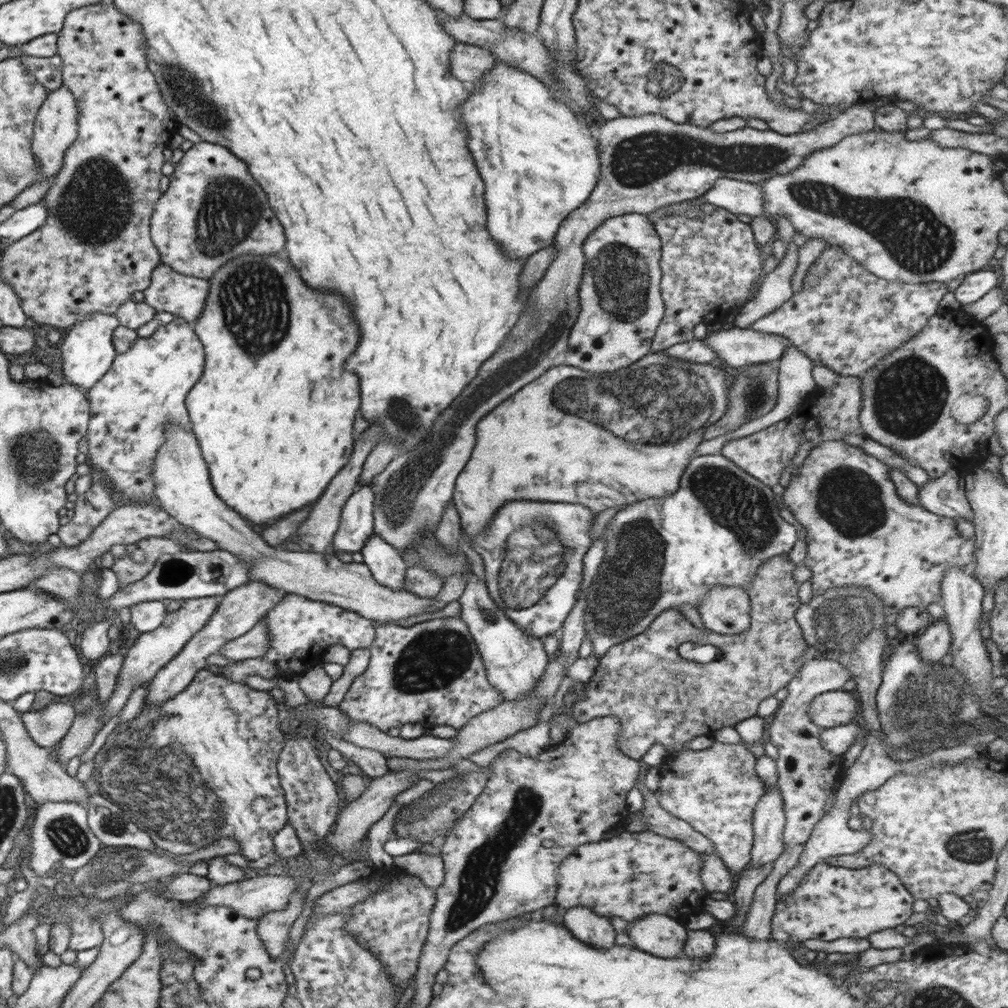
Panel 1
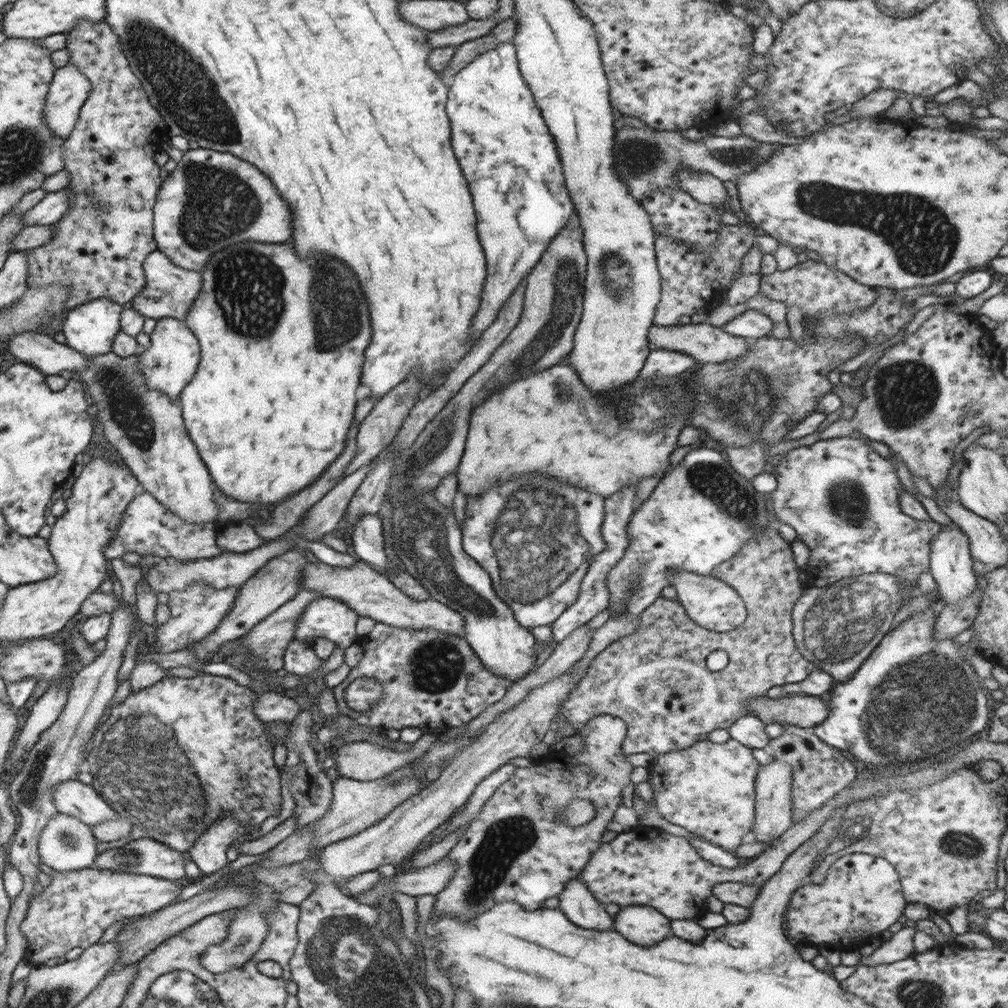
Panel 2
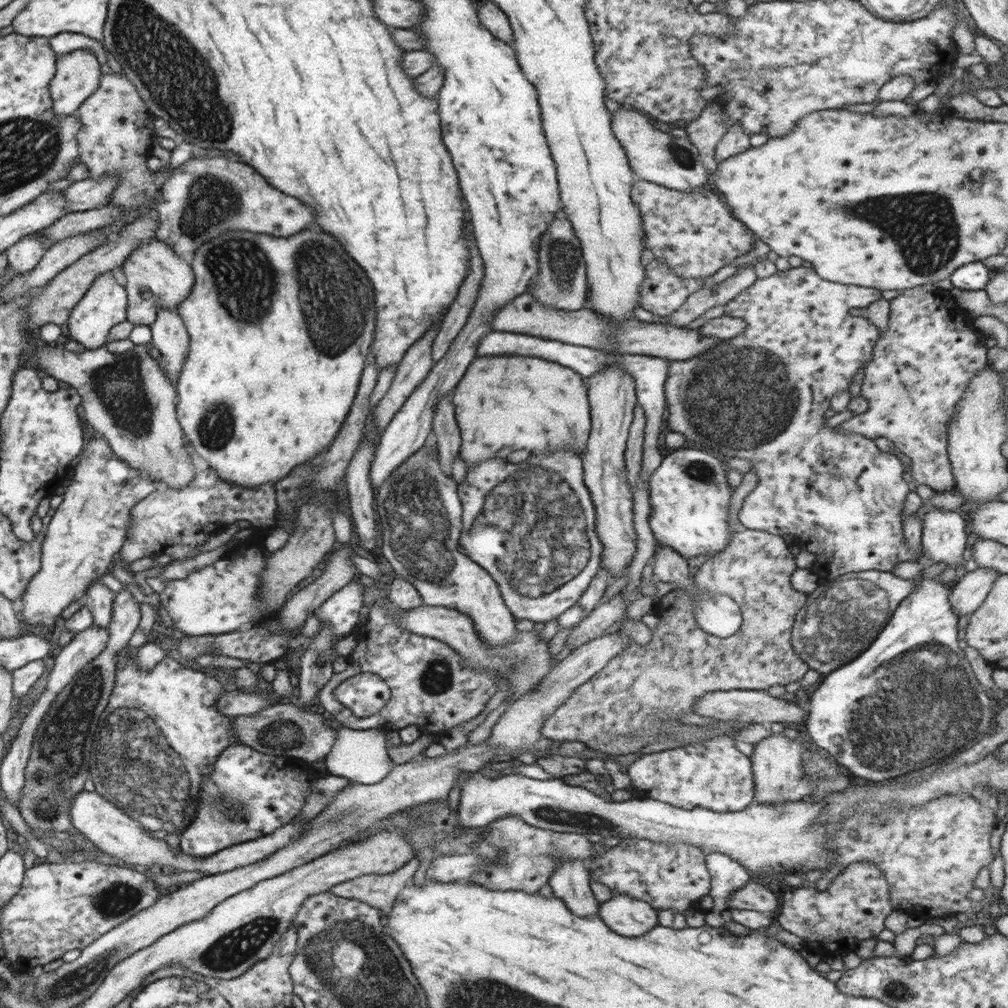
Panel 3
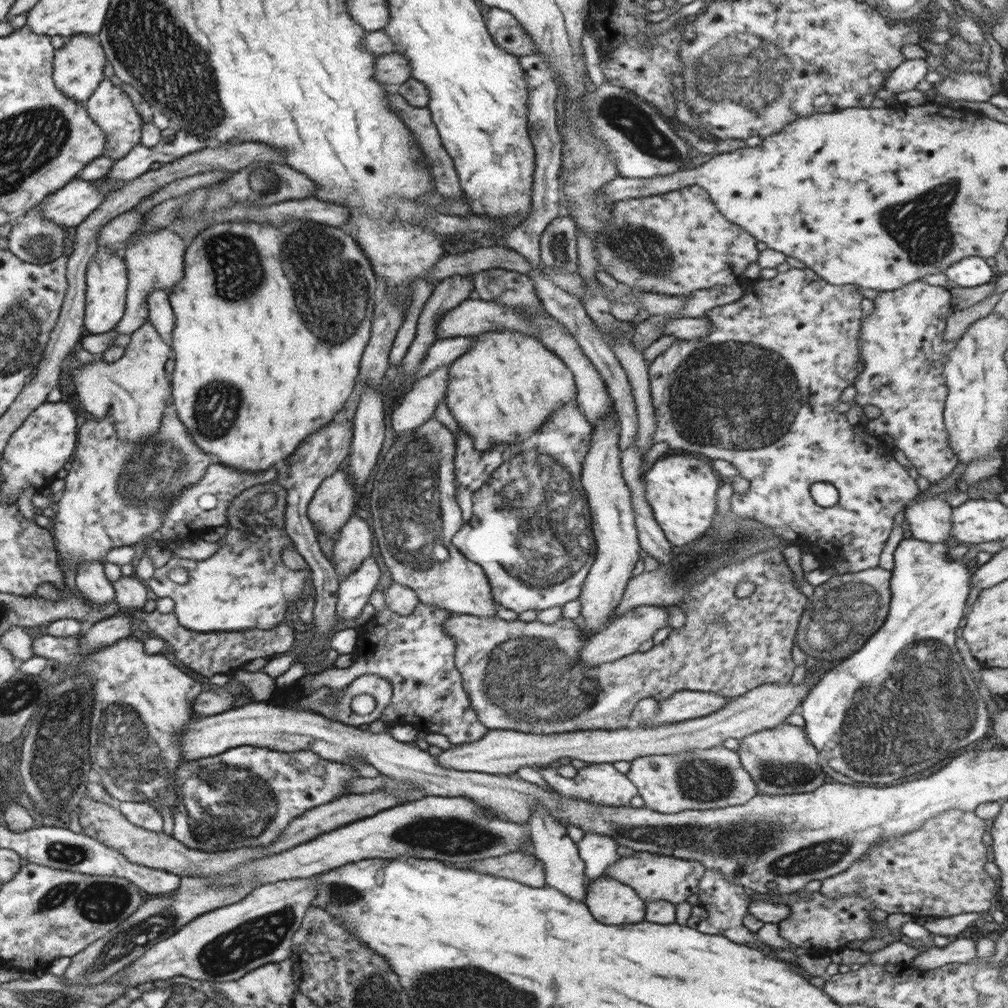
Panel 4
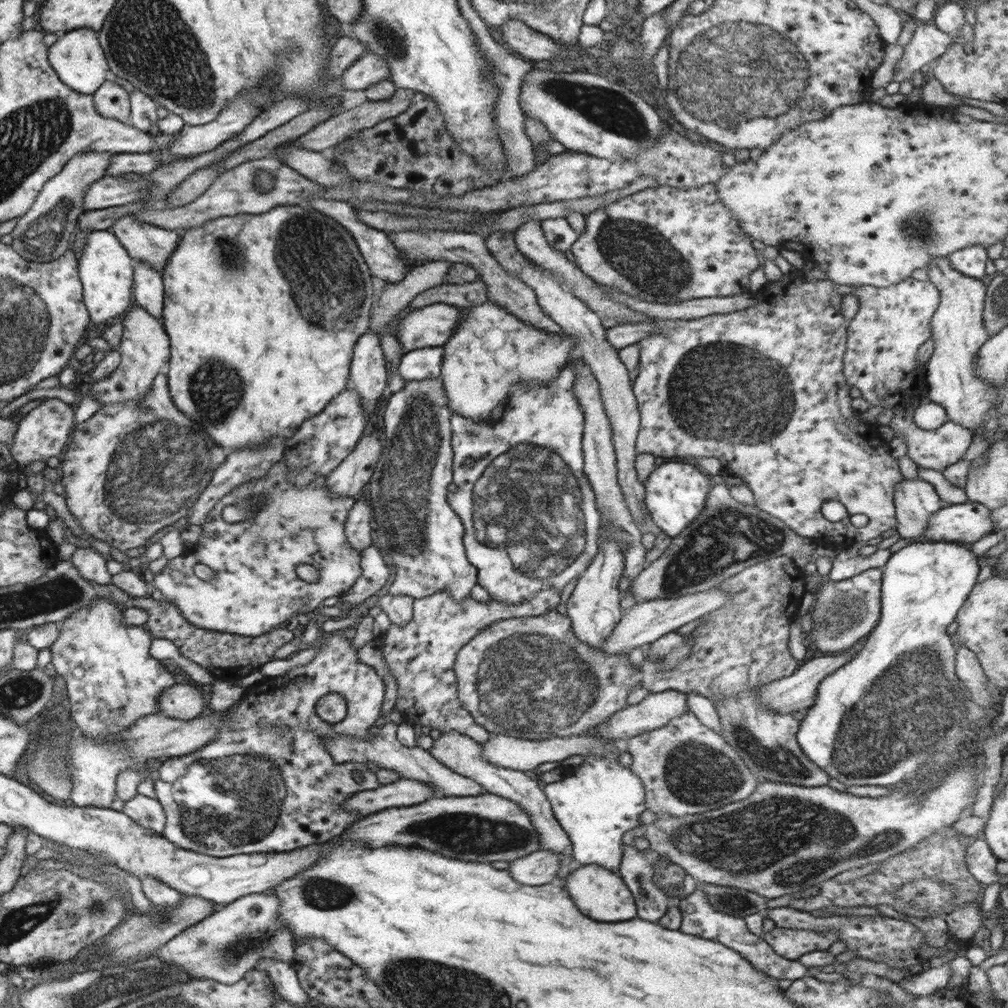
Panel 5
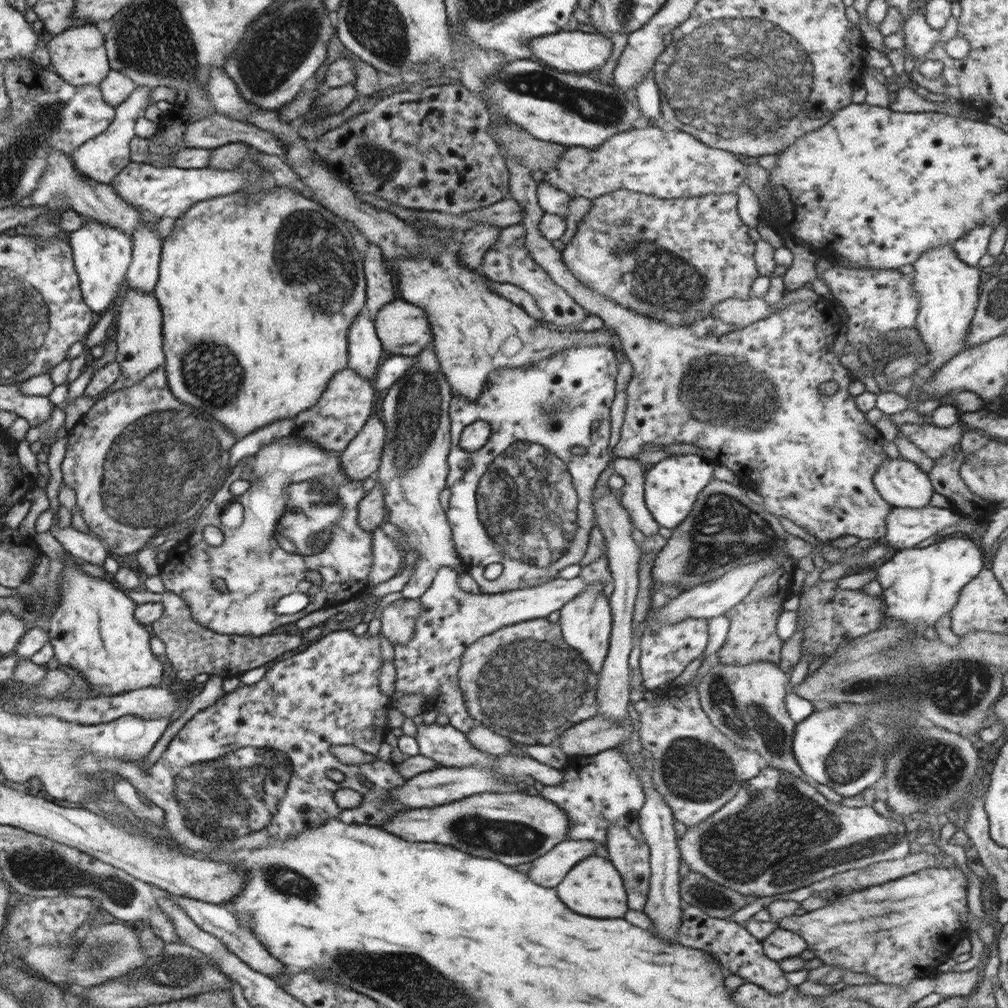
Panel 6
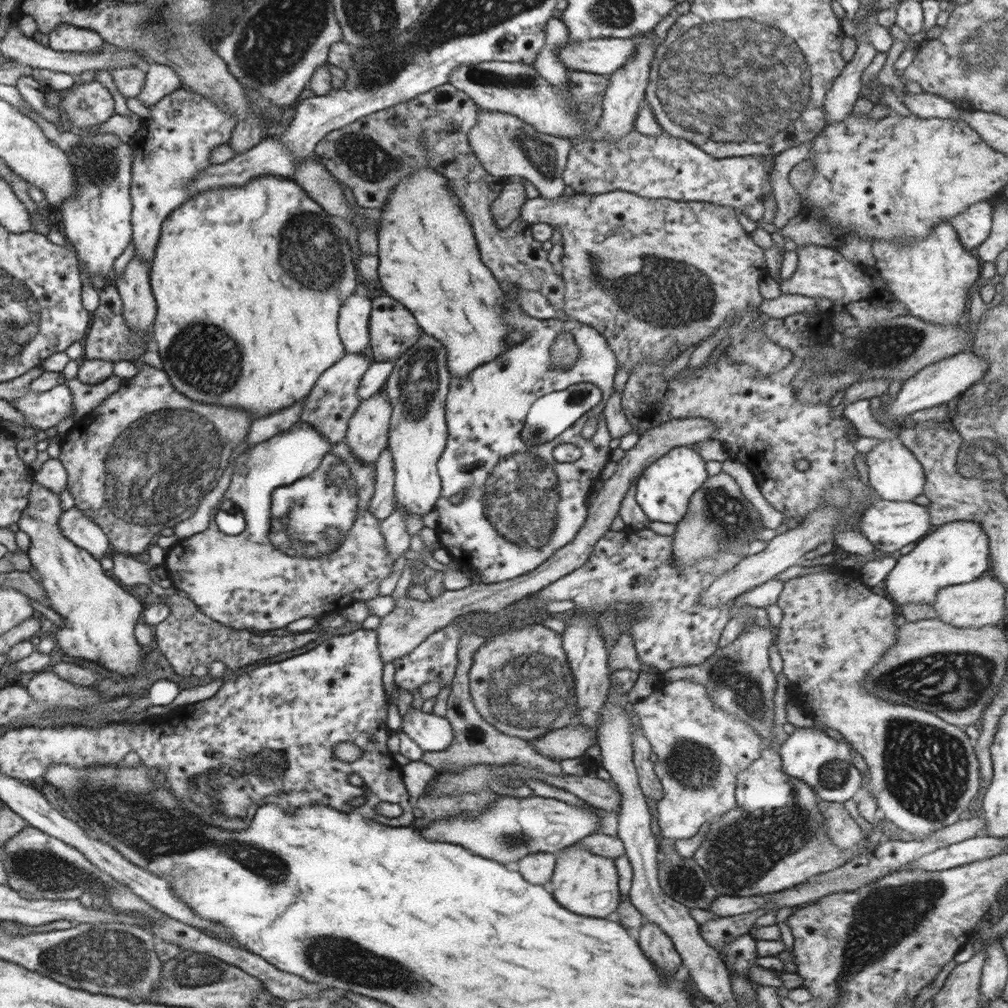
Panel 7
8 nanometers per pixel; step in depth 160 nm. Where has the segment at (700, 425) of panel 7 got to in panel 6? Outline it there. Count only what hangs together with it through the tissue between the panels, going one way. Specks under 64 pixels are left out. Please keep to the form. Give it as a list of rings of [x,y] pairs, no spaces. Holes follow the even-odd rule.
[[[418,599],[396,600],[382,609],[380,633],[393,645],[406,644],[415,633],[415,626],[420,616]]]

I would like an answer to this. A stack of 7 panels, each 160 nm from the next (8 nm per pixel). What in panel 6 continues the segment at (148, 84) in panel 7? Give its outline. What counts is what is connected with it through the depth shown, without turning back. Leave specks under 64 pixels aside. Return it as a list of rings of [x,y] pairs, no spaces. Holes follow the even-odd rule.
[[[138,85],[133,90],[133,93],[115,108],[115,118],[108,130],[100,134],[100,136],[96,136],[96,138],[88,139],[78,147],[78,151],[70,156],[73,165],[80,171],[80,174],[108,185],[112,183],[121,169],[132,161],[129,153],[129,144],[136,137],[135,121],[144,117],[148,106],[154,104],[150,99],[152,90],[151,86]]]

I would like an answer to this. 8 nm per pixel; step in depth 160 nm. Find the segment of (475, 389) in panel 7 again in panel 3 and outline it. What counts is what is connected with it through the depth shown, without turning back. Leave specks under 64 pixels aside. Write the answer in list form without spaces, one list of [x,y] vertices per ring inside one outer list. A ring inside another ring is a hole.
[[[556,450],[552,454],[532,454],[526,462],[522,462],[516,458],[511,466],[504,459],[490,459],[480,462],[476,468],[470,468],[466,478],[458,487],[458,497],[463,508],[462,515],[462,534],[459,540],[461,551],[464,552],[474,563],[485,568],[490,576],[497,582],[501,598],[504,600],[506,607],[510,609],[510,613],[514,615],[516,620],[532,620],[539,627],[544,622],[557,618],[562,612],[568,611],[583,596],[585,590],[589,587],[591,580],[601,568],[601,556],[603,551],[602,543],[598,539],[596,533],[594,503],[590,492],[584,485],[584,468],[581,458],[572,452],[566,450]]]

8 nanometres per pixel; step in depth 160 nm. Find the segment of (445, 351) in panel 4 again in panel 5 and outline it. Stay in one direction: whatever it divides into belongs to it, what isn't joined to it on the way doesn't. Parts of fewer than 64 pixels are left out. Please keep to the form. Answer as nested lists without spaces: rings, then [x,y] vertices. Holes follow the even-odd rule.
[[[428,347],[403,354],[398,374],[406,381],[426,380],[428,377],[441,376],[443,348]]]

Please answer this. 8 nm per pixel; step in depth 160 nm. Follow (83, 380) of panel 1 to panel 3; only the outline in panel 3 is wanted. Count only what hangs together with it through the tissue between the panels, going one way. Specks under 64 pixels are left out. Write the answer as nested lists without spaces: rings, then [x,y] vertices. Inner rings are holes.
[[[110,271],[102,273],[93,280],[80,302],[72,309],[64,327],[65,336],[79,342],[86,350],[100,348],[106,344],[111,328],[127,320],[127,306],[125,287],[115,279]]]

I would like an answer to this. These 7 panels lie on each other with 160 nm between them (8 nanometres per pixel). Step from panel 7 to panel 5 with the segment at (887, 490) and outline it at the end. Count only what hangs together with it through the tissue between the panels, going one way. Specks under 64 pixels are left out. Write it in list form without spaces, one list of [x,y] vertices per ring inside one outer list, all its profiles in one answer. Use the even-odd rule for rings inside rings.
[[[904,479],[896,484],[894,505],[900,537],[916,539],[924,536],[930,515],[942,510],[941,501],[932,484],[922,479]]]

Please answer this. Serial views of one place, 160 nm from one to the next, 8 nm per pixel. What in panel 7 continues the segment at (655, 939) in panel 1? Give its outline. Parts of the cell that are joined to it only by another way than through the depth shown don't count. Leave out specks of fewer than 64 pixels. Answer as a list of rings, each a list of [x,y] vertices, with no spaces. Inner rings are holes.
[[[570,845],[557,852],[553,875],[547,887],[552,896],[574,914],[604,919],[614,913],[619,905],[619,874],[615,860],[594,854],[578,845]]]

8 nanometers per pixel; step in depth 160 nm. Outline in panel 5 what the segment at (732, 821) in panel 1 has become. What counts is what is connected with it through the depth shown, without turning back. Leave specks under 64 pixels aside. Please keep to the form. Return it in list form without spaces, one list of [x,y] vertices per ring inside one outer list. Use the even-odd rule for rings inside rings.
[[[686,711],[682,716],[673,718],[670,720],[670,722],[668,722],[668,724],[665,724],[656,730],[642,733],[641,735],[627,739],[626,748],[627,752],[630,753],[633,758],[632,764],[630,766],[632,772],[635,775],[638,775],[643,782],[646,793],[647,809],[655,812],[660,816],[686,816],[688,814],[700,814],[701,812],[708,812],[710,810],[722,808],[727,804],[748,798],[752,794],[752,791],[757,787],[757,784],[760,782],[758,781],[758,778],[756,778],[755,774],[746,766],[744,759],[738,753],[736,753],[734,748],[731,748],[725,742],[725,738],[702,724],[702,722],[700,722],[700,720],[696,717],[696,715],[694,715],[694,713],[692,713],[692,711]]]

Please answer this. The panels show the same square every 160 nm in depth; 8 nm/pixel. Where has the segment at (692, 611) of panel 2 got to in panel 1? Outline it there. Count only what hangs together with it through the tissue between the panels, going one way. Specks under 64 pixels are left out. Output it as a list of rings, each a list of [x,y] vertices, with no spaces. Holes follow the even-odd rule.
[[[732,585],[711,588],[697,609],[705,628],[718,635],[737,635],[750,626],[748,593]]]

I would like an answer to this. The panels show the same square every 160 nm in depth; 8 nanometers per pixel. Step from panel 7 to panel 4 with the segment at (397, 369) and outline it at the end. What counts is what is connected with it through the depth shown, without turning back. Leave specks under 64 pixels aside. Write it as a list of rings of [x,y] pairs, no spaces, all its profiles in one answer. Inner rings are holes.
[[[432,415],[424,424],[421,424],[413,433],[406,433],[398,437],[390,446],[386,455],[374,468],[372,476],[369,478],[367,491],[370,493],[370,501],[372,505],[372,528],[376,534],[376,544],[380,546],[380,556],[384,558],[384,568],[388,568],[391,572],[393,582],[411,588],[419,596],[420,603],[430,604],[430,606],[438,606],[442,610],[446,610],[451,614],[456,615],[472,615],[480,617],[496,616],[496,608],[494,598],[491,595],[491,588],[489,580],[483,571],[483,568],[472,562],[466,556],[451,544],[452,538],[461,529],[463,525],[463,518],[461,509],[456,500],[456,480],[455,480],[455,438],[450,430],[442,423],[440,423],[434,415]]]

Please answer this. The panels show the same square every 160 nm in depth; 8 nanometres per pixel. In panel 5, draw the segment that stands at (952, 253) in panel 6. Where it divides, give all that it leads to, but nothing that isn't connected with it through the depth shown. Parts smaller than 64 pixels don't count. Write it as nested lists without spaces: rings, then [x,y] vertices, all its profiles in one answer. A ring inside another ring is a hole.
[[[948,257],[932,259],[927,264],[928,281],[930,281],[940,293],[940,304],[931,318],[931,342],[933,342],[933,353],[924,365],[925,381],[928,385],[928,395],[933,403],[940,403],[950,420],[966,430],[974,432],[976,428],[983,429],[989,420],[988,411],[1000,402],[1001,390],[998,384],[989,384],[975,374],[975,360],[980,347],[991,337],[987,333],[983,323],[983,310],[985,307],[987,282],[976,280],[976,278],[964,276],[952,268]]]

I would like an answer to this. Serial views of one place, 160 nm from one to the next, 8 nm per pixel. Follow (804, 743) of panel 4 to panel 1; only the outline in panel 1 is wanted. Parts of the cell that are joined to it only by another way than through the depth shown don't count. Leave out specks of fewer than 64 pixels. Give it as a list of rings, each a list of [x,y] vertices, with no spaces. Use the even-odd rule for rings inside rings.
[[[779,787],[765,788],[753,814],[753,847],[749,866],[759,867],[775,862],[782,854],[786,819]]]

